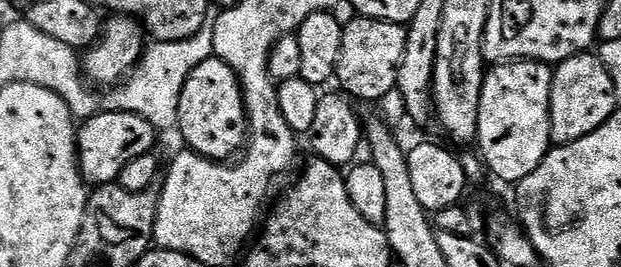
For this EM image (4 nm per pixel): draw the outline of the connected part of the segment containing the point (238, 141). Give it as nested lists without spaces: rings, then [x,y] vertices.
[[[211,58],[200,62],[200,66],[196,66],[196,70],[192,70],[192,74],[188,78],[188,82],[184,82],[184,90],[180,94],[176,128],[177,131],[182,131],[182,140],[186,143],[183,145],[189,151],[209,160],[226,162],[237,157],[243,151],[248,140],[246,97],[242,95],[242,83],[238,81],[238,76],[232,70],[232,66],[228,66],[223,60]]]

